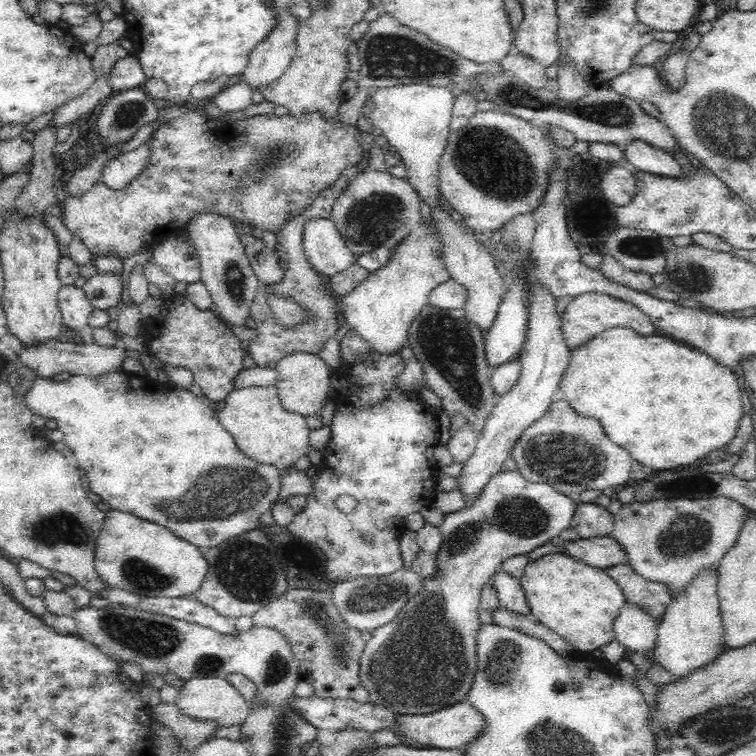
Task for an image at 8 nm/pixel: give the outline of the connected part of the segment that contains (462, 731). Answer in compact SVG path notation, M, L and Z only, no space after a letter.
M464 699L448 708L430 714L408 715L394 714L394 725L398 725L395 734L400 736L404 743L413 744L420 748L430 747L442 750L460 749L468 745L484 728L484 715L476 711L470 702Z

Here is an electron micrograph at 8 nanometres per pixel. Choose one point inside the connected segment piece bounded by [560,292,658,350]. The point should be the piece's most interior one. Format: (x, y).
(589, 314)

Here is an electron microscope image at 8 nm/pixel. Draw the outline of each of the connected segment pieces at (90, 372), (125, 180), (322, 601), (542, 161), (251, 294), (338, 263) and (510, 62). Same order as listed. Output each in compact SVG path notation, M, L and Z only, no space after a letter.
M51 340L35 347L19 347L18 348L20 363L26 365L34 371L36 378L50 379L54 374L68 372L70 375L86 375L86 377L99 377L106 373L127 373L123 370L123 362L127 357L125 348L101 347L94 343L64 343Z
M148 140L136 142L130 150L105 163L101 174L102 182L110 190L119 191L126 188L142 172L150 160L151 146Z
M288 590L284 594L284 600L274 600L263 606L253 616L252 621L256 627L270 627L279 631L291 644L292 652L296 657L302 681L314 686L313 694L323 699L350 699L356 703L366 704L370 702L368 691L359 679L359 658L365 649L365 641L362 637L365 633L353 630L345 624L340 611L330 600L330 592L314 592L314 590Z
M476 111L473 117L456 132L452 132L446 142L444 152L438 162L440 192L448 200L452 210L456 210L464 225L484 237L502 230L515 216L534 212L546 194L548 186L548 158L552 158L552 146L544 142L544 127L522 120L513 114L500 111Z
M202 210L202 213L192 216L184 224L177 236L179 235L185 235L199 254L202 281L212 295L216 312L221 314L218 318L224 323L224 327L231 329L232 326L244 324L244 318L250 316L250 306L258 293L260 283L252 271L238 228L232 226L229 218Z
M324 217L310 219L304 225L303 247L305 256L308 257L308 262L312 268L318 273L322 272L328 278L356 263L355 253L352 253L345 245L332 219L325 219Z
M513 51L507 55L508 56L498 62L503 71L512 72L532 88L545 88L549 80L545 73L545 68L518 52Z

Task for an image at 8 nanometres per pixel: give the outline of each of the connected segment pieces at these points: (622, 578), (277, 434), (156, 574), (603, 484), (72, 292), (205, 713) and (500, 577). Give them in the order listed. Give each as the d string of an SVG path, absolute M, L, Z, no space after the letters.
M628 563L614 564L604 571L618 583L625 602L640 607L655 622L660 622L659 619L662 619L666 608L673 600L666 586L659 582L652 582L650 579L644 579Z
M275 385L266 387L250 386L234 388L222 401L217 411L218 421L232 435L240 453L256 463L272 465L280 470L292 467L295 462L307 454L309 449L308 436L310 429L306 425L304 416L283 409L278 398L278 389Z
M118 510L106 512L95 552L95 571L112 588L140 596L187 597L195 593L208 570L200 550L164 526Z
M561 396L552 400L542 418L536 419L516 440L509 457L527 482L542 482L562 494L589 490L621 489L632 483L631 470L635 463L632 455L616 446L604 432L598 419L582 417Z
M73 285L63 286L60 289L58 308L61 312L64 327L72 330L81 330L85 327L93 310L90 299L84 294L83 289Z
M227 677L190 678L178 691L176 704L182 714L196 720L213 720L219 726L234 726L248 716L248 703Z
M502 567L496 568L492 574L492 587L496 589L496 596L502 608L511 612L529 616L528 603L522 585L518 578L504 571Z

